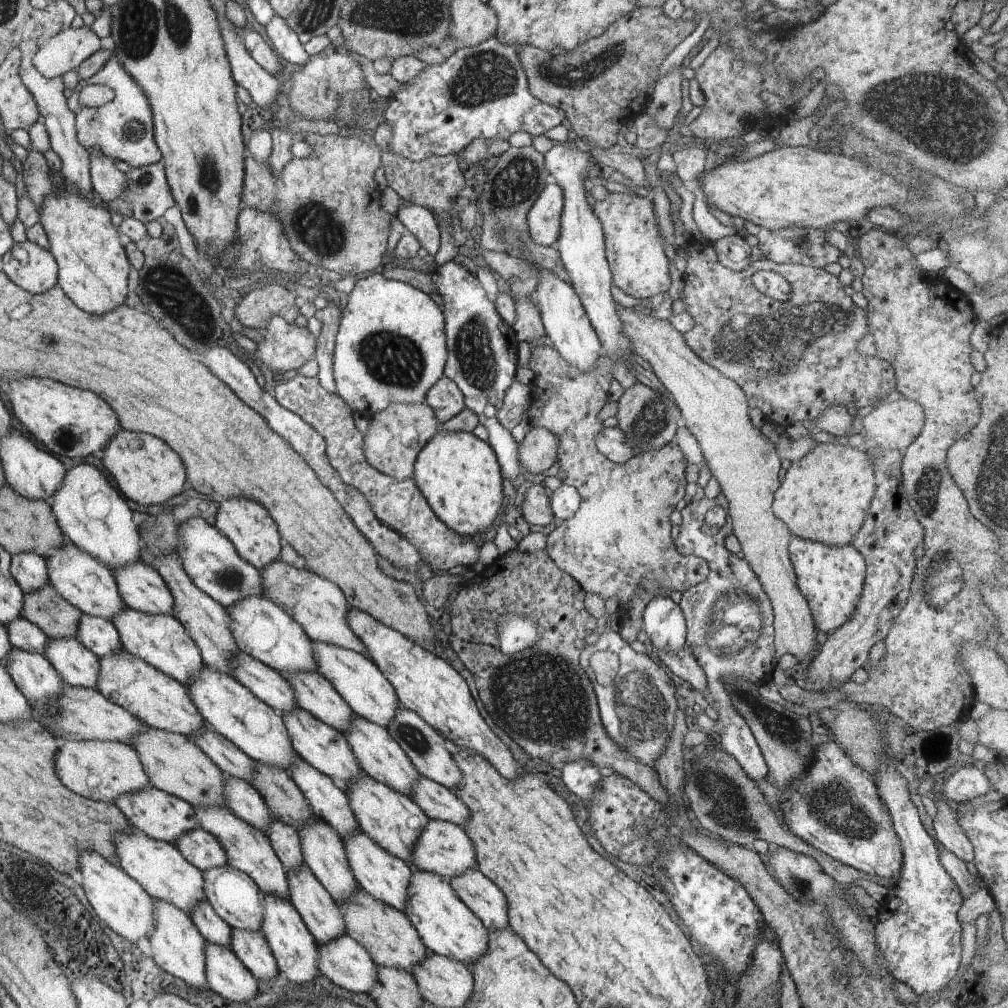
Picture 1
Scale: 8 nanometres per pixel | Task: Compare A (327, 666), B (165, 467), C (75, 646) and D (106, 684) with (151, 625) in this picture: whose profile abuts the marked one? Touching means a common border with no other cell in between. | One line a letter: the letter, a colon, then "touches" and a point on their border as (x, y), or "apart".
A: apart
B: apart
C: apart
D: touches (153, 665)

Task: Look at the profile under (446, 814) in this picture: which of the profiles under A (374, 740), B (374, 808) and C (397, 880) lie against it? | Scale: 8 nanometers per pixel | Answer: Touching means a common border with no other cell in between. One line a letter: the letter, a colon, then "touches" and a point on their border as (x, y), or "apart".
A: touches (412, 785)
B: touches (419, 807)
C: apart

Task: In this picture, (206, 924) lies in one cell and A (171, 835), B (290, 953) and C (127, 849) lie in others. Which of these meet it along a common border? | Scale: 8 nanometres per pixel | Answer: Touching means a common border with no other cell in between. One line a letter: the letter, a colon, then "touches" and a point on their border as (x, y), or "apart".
A: apart
B: apart
C: touches (197, 907)

